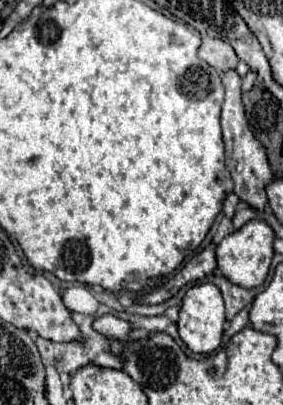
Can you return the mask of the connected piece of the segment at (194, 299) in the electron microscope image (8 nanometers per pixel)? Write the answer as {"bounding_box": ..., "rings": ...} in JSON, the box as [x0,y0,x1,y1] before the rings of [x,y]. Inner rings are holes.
{"bounding_box":[178,282,224,354],"rings":[[[202,282],[192,286],[184,300],[182,300],[182,308],[180,308],[180,320],[178,320],[178,332],[180,338],[190,346],[192,352],[198,354],[208,354],[214,352],[220,342],[222,342],[222,332],[224,332],[224,302],[222,302],[222,294],[220,290],[212,284],[212,282]]]}

